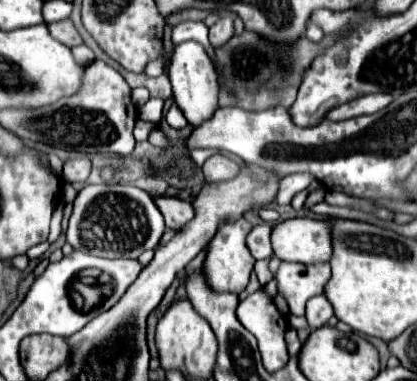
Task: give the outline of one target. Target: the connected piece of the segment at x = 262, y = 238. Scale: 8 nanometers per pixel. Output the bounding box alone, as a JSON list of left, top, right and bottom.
[247,223,273,259]

